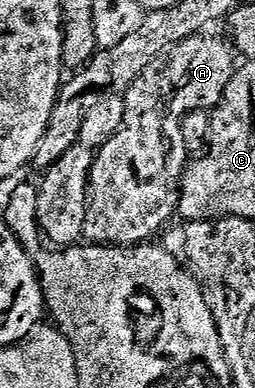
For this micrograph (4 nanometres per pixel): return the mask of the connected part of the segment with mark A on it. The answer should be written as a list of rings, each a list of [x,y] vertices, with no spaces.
[[[197,35],[178,43],[164,57],[150,63],[144,74],[134,79],[134,87],[130,87],[130,91],[124,94],[126,119],[122,119],[122,131],[118,131],[118,135],[114,135],[110,143],[100,148],[92,162],[88,215],[84,228],[84,237],[91,244],[113,247],[142,245],[151,242],[155,238],[152,236],[172,216],[177,216],[180,208],[180,186],[190,164],[188,145],[184,142],[184,120],[188,113],[196,113],[199,109],[215,110],[224,98],[224,92],[234,72],[233,50],[229,42],[208,36],[212,35]]]

